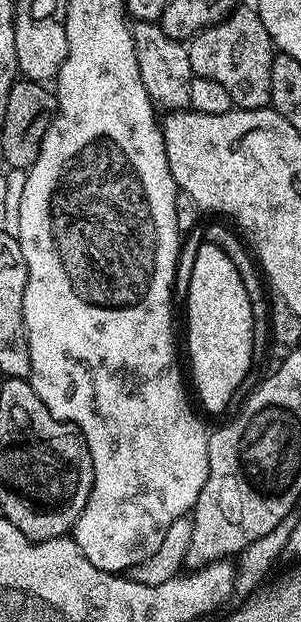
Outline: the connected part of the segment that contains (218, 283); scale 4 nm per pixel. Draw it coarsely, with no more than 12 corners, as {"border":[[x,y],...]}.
{"border":[[201,240],[188,269],[188,361],[220,413],[254,364],[250,295]]}

